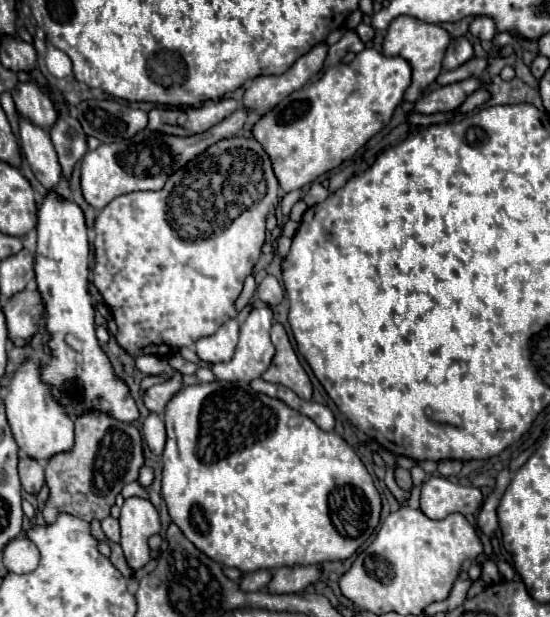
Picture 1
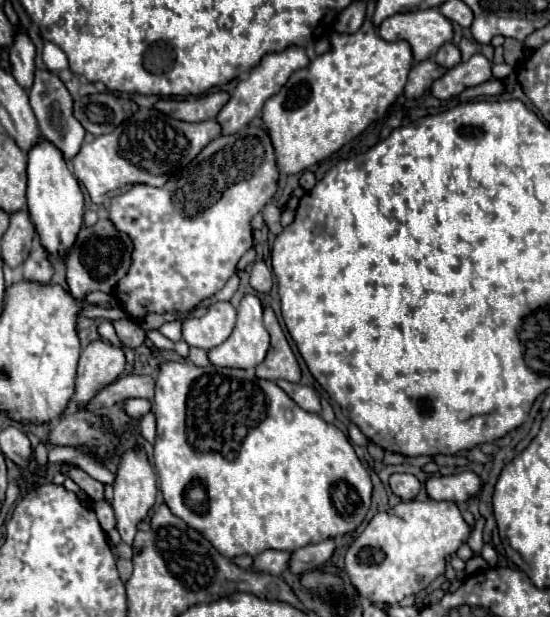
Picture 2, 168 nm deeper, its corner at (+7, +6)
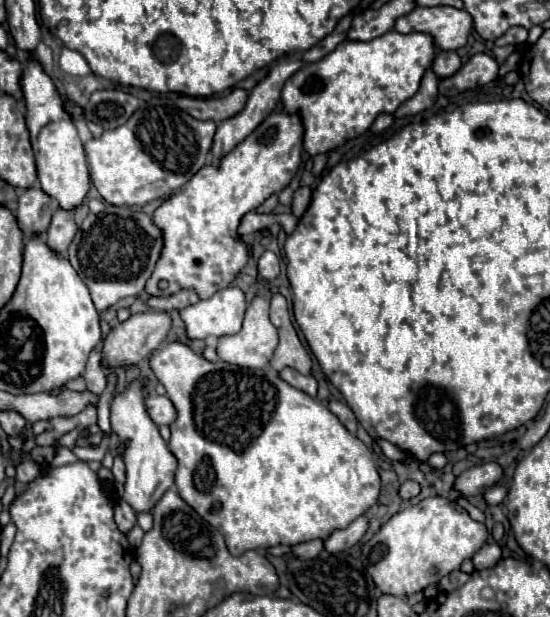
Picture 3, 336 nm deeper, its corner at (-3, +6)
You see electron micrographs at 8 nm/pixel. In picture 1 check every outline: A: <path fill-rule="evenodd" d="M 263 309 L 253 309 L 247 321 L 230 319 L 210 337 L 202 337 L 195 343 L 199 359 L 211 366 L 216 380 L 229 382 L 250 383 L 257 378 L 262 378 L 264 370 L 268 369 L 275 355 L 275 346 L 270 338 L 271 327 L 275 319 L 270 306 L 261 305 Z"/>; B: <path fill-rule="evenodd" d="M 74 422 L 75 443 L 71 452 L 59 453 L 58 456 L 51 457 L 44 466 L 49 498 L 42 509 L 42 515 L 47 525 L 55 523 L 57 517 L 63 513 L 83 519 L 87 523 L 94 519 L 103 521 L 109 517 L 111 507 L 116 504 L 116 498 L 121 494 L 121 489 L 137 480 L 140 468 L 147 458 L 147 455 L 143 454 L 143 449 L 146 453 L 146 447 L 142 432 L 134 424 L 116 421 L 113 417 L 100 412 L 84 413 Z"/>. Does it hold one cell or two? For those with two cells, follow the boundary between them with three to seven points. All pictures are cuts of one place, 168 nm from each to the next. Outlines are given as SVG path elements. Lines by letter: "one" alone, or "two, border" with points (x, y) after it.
A: two, border (241, 321), (238, 339), (231, 358), (228, 361), (216, 362), (213, 365)
B: one

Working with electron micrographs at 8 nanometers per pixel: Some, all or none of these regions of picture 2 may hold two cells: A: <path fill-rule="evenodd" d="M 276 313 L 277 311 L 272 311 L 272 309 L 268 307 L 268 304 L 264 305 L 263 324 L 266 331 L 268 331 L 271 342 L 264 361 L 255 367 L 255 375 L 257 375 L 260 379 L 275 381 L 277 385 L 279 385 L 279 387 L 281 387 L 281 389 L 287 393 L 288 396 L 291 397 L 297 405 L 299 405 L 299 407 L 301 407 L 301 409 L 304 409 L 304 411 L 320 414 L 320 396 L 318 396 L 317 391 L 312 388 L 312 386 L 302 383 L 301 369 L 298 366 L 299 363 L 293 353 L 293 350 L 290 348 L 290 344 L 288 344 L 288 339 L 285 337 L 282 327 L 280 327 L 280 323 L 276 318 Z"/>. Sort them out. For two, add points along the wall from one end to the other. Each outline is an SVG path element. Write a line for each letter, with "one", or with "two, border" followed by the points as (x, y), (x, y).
A: two, border (275, 381), (278, 378), (284, 378), (292, 382), (301, 382)

